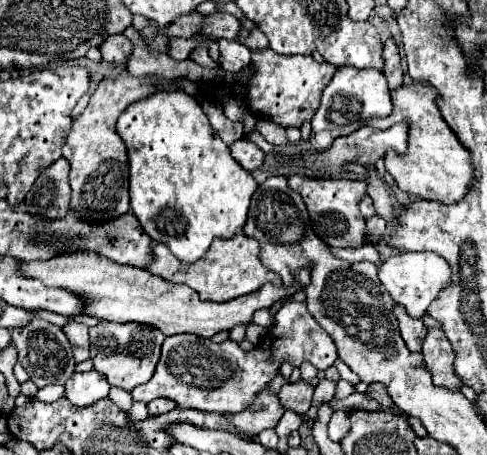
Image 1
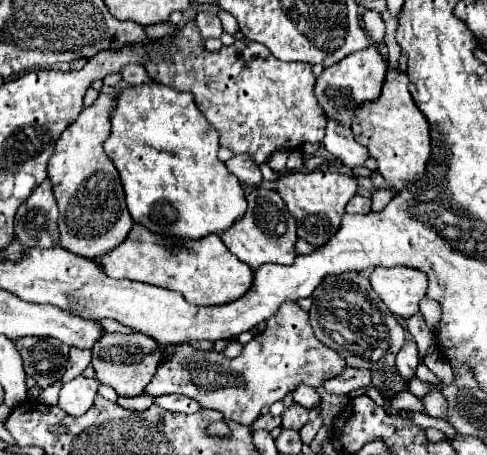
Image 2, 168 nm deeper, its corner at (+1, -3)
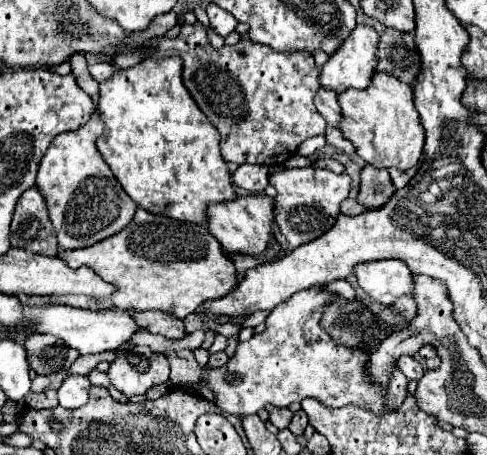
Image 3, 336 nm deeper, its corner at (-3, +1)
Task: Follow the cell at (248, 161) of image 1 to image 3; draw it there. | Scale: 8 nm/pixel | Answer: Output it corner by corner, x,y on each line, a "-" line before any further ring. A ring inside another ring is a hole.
242,164
232,176
232,182
248,192
264,192
268,186
268,168
266,166
252,166

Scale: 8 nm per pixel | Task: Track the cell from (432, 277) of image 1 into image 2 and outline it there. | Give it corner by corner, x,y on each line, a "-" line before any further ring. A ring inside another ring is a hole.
378,266
370,274
370,282
396,318
406,320
410,314
420,312
420,300
426,296
428,288
428,278
422,270

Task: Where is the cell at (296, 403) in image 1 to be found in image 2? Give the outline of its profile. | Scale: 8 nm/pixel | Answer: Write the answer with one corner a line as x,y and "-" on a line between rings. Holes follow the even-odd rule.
292,402
282,414
282,426
284,428
300,430
306,422
308,422
308,410
304,406
298,406
296,402

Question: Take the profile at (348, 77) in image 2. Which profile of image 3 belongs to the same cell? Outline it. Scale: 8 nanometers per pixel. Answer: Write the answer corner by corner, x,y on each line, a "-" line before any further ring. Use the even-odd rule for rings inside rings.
356,26
350,34
350,38
346,38
346,42
342,42
342,46
338,46
338,50
334,54
330,54
328,62
322,68
320,74
320,84
324,88
334,90
336,94
348,90
348,88
366,88
370,84
370,78
374,74
374,66
378,64
378,34
372,26

